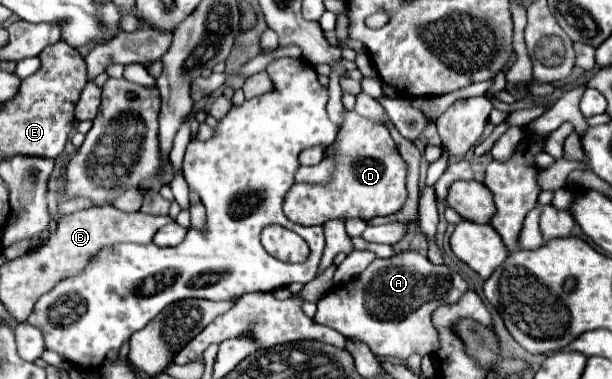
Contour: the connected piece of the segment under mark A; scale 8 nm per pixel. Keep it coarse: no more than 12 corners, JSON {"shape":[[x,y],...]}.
{"shape":[[419,253],[375,259],[315,321],[376,356],[437,353],[469,285]]}

